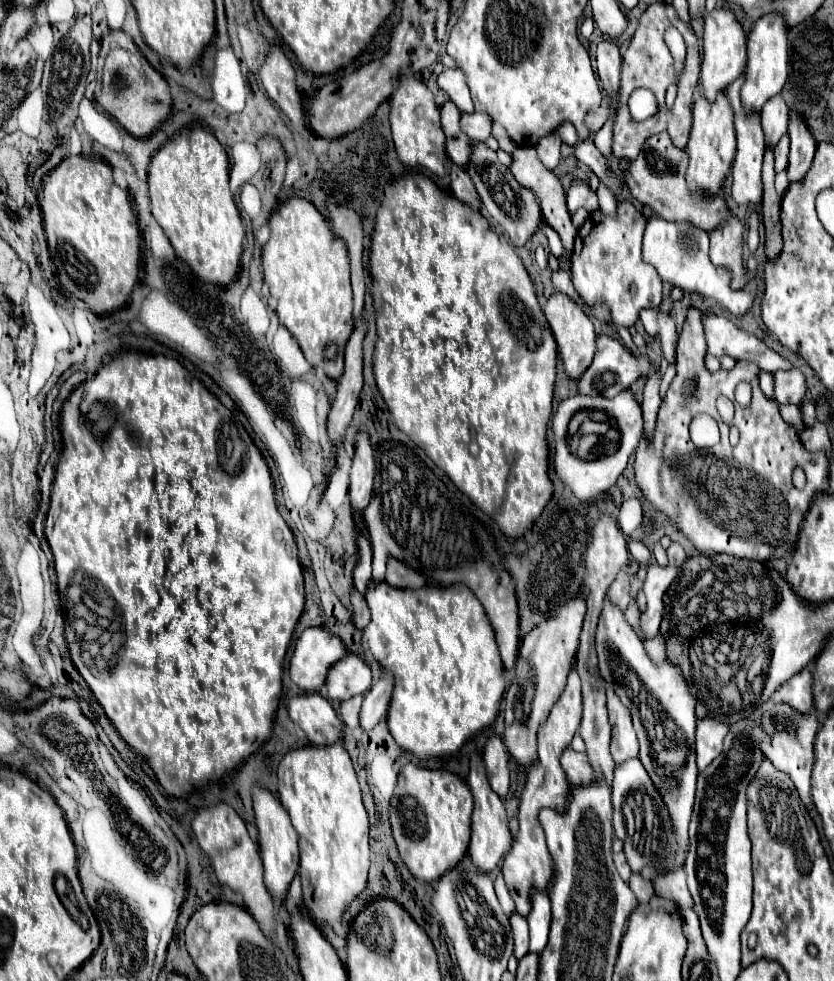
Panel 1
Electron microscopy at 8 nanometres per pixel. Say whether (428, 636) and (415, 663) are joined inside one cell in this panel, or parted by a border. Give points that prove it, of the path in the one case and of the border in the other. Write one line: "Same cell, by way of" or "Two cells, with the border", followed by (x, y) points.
Same cell, by way of (417, 648)

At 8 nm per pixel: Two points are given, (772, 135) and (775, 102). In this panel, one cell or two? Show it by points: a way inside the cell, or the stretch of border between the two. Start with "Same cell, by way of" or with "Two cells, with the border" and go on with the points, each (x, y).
Same cell, by way of (775, 134)

